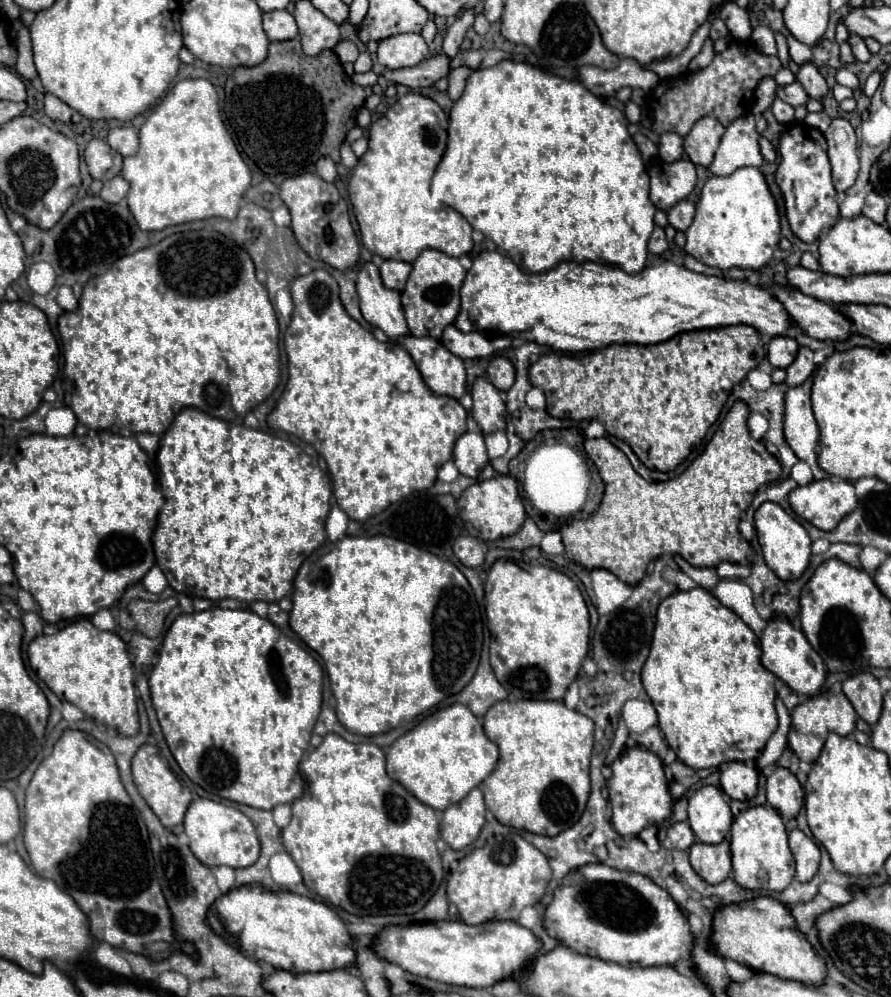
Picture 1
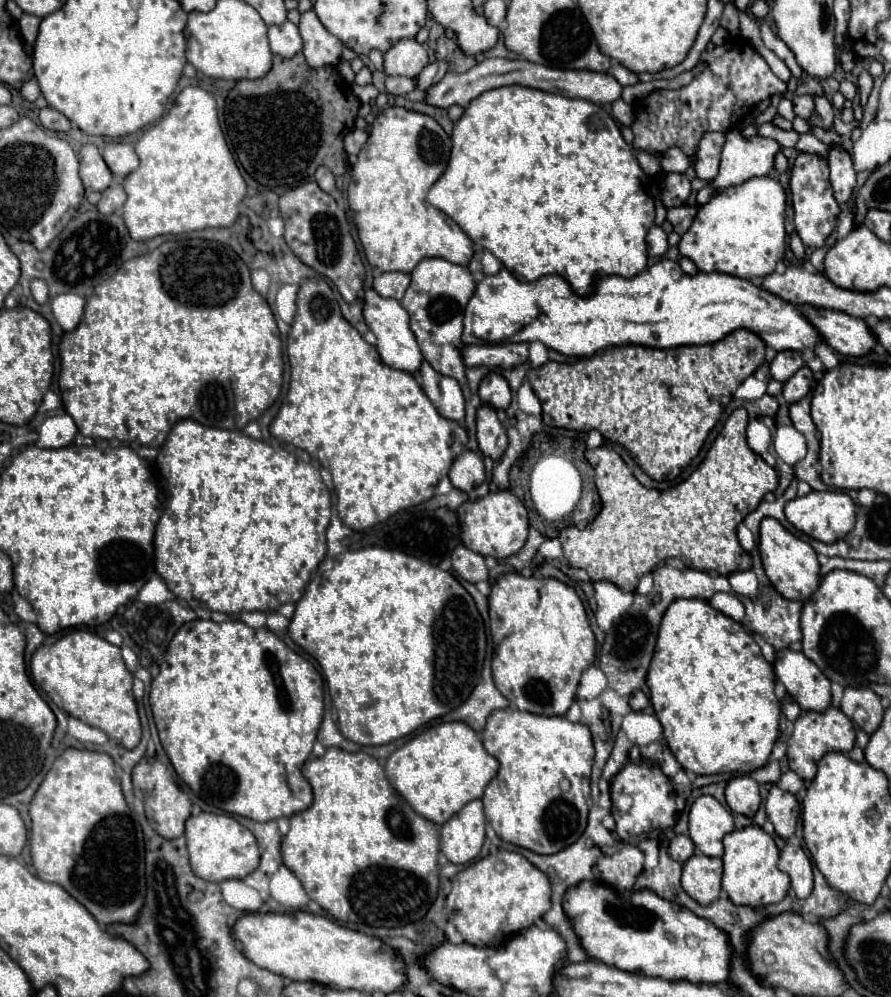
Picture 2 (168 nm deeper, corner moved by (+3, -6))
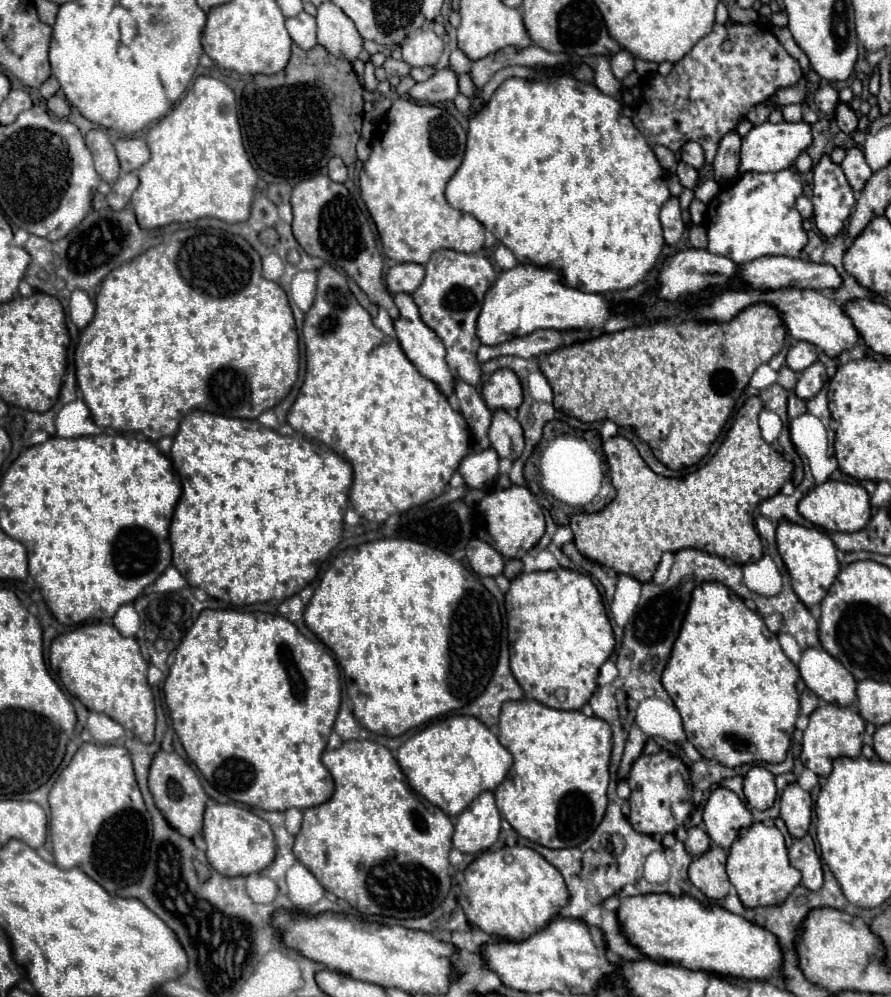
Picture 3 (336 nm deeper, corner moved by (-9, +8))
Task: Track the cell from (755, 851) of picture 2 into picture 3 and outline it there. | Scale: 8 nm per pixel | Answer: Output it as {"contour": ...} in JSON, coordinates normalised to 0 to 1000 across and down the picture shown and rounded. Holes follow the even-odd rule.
{"contour":[[[846,824],[831,830],[828,837],[831,839],[826,841],[817,857],[815,875],[833,907],[844,911],[880,905],[882,899],[891,893],[891,889],[898,885],[900,877],[884,865],[884,853],[875,832],[871,828],[860,828],[857,824]]]}

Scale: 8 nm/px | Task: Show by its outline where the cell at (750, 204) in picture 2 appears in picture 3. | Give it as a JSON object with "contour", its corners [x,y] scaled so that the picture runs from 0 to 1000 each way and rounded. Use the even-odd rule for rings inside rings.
{"contour":[[[889,169],[860,175],[837,173],[819,189],[813,187],[795,205],[790,221],[795,253],[817,257],[828,267],[855,257],[896,259],[907,243],[900,229],[900,219],[893,211],[896,197],[900,197],[900,181]]]}

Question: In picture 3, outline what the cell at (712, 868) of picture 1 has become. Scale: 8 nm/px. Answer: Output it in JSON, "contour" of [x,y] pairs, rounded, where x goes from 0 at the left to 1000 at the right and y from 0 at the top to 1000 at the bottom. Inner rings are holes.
{"contour":[[[797,849],[788,859],[781,859],[772,871],[774,885],[799,903],[808,903],[819,895],[815,861],[817,857],[813,851]]]}

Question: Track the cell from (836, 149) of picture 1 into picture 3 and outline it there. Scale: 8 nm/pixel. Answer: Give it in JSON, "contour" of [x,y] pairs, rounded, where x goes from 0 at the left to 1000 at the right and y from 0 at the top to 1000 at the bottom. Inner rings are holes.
{"contour":[[[954,148],[954,150],[949,152],[949,158],[945,160],[943,166],[945,166],[945,171],[947,171],[947,175],[949,175],[954,187],[956,187],[956,191],[958,191],[961,195],[970,189],[972,181],[979,177],[979,171],[976,171],[976,166],[972,164],[970,154],[967,154],[965,148]]]}

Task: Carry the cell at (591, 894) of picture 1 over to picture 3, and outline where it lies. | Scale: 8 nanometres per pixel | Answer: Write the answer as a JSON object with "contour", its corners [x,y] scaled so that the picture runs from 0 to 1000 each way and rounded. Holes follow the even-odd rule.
{"contour":[[[718,897],[696,901],[691,919],[705,947],[738,967],[761,967],[765,971],[831,979],[835,983],[864,983],[875,979],[878,957],[871,941],[862,933],[806,907],[790,907],[774,899]]]}

